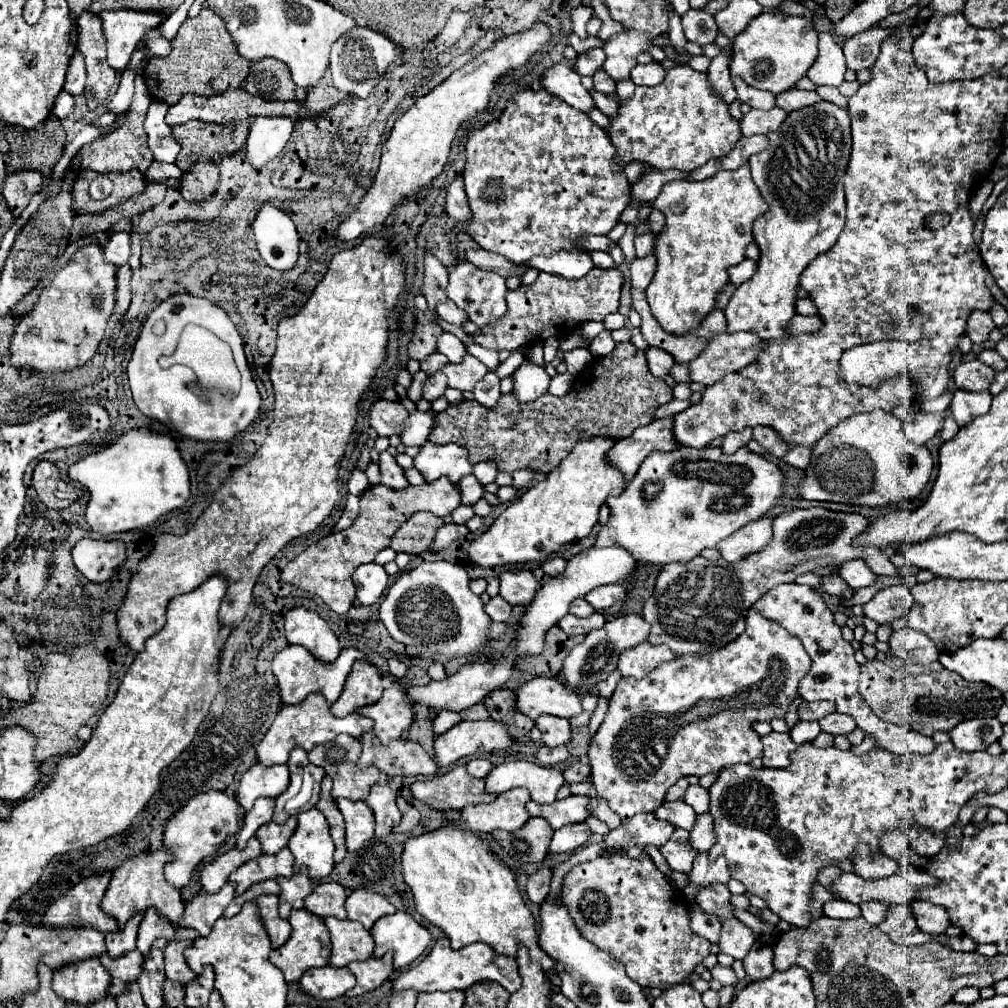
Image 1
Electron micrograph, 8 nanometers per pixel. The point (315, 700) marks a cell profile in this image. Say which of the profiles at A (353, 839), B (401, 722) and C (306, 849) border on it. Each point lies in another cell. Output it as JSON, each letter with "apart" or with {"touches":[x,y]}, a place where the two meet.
{"A":"apart","B":{"touches":[367,716]},"C":"apart"}

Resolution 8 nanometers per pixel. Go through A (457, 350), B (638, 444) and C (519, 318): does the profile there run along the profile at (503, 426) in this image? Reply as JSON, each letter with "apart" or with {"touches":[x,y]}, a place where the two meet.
{"A":"apart","B":{"touches":[636,429]},"C":"apart"}

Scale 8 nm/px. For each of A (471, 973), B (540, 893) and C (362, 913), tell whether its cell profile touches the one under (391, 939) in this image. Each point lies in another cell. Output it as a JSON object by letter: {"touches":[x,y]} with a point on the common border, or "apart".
{"A":{"touches":[407,967]},"B":"apart","C":{"touches":[382,916]}}

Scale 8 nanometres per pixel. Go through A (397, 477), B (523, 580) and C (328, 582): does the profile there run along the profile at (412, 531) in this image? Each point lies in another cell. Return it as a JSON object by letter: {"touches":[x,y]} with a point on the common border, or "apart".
{"A":"apart","B":"apart","C":{"touches":[411,516]}}

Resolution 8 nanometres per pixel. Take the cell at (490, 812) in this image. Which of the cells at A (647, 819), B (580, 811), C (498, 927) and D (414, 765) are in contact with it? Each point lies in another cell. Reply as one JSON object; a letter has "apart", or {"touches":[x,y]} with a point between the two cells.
{"A":"apart","B":{"touches":[526,809]},"C":{"touches":[474,831]},"D":"apart"}

